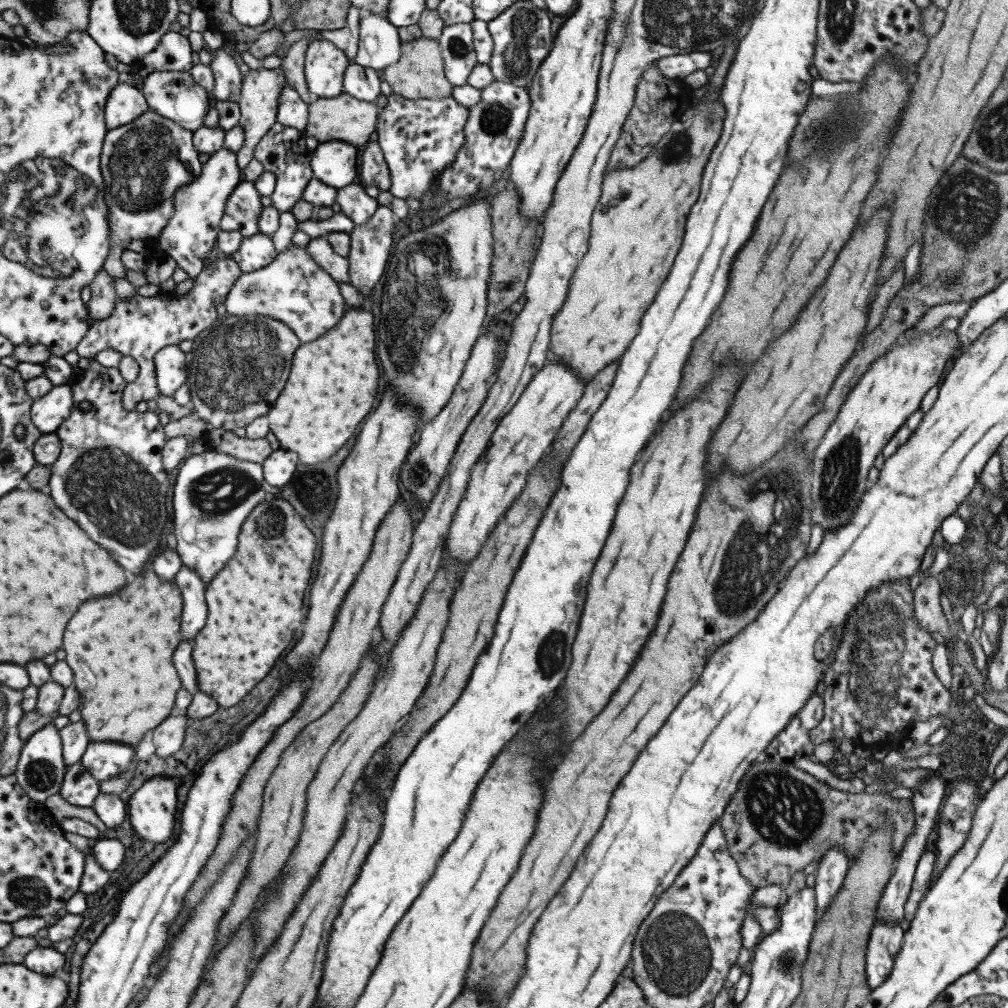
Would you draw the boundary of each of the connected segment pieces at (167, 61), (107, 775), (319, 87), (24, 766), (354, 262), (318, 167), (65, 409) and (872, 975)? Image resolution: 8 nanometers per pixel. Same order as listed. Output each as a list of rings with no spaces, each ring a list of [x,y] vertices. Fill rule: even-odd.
[[[169,32],[163,36],[162,43],[155,48],[155,51],[150,52],[150,55],[145,56],[136,64],[133,72],[141,77],[138,86],[142,89],[145,78],[153,72],[190,73],[193,66],[195,66],[193,46],[191,46],[189,38],[182,32]]]
[[[91,741],[82,758],[88,771],[103,784],[132,767],[135,747],[113,741]]]
[[[314,40],[307,51],[306,79],[315,98],[334,98],[343,93],[342,78],[351,63],[343,51],[327,40]]]
[[[53,723],[48,724],[43,730],[35,732],[25,743],[16,772],[18,784],[23,786],[33,800],[45,804],[51,796],[60,795],[67,772],[60,729]]]
[[[379,205],[370,219],[363,224],[354,225],[349,235],[349,252],[347,253],[348,283],[363,296],[371,294],[371,286],[384,274],[386,262],[392,248],[391,235],[395,226],[396,218],[391,210],[384,205]]]
[[[343,141],[318,143],[311,157],[314,176],[334,189],[347,186],[357,176],[355,146]]]
[[[59,385],[49,394],[34,399],[32,420],[42,433],[56,432],[70,418],[74,406],[73,386]]]
[[[875,921],[872,924],[864,962],[869,990],[878,988],[887,978],[893,959],[899,952],[903,933],[899,923],[895,921]]]

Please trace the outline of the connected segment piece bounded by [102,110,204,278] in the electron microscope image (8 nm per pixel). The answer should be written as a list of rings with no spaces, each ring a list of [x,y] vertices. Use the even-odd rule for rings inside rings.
[[[151,110],[134,122],[109,130],[102,152],[102,172],[106,184],[104,201],[109,207],[108,223],[111,236],[111,252],[104,264],[104,269],[112,277],[125,276],[126,266],[122,261],[122,256],[127,242],[137,239],[157,239],[166,230],[175,212],[175,193],[179,188],[185,187],[203,174],[204,164],[199,162],[199,153],[194,143],[194,131],[187,130],[183,128],[183,125]]]

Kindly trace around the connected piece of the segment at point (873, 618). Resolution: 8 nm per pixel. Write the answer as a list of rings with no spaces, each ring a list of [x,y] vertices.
[[[908,581],[883,583],[869,591],[857,603],[846,620],[839,639],[833,662],[822,672],[823,692],[822,719],[809,731],[809,740],[814,745],[830,741],[838,750],[841,740],[850,740],[857,747],[873,751],[881,747],[899,749],[901,743],[916,722],[929,717],[941,717],[946,725],[947,714],[955,708],[950,694],[944,689],[931,669],[931,656],[939,639],[918,626],[913,618],[912,593]]]

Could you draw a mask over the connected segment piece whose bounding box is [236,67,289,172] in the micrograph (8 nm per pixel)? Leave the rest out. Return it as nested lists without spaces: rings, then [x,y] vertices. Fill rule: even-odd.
[[[275,68],[275,70],[250,70],[244,78],[242,86],[242,96],[238,103],[242,111],[240,125],[245,129],[246,141],[244,147],[236,152],[237,166],[243,172],[245,168],[255,159],[256,146],[263,140],[263,137],[275,126],[278,121],[279,99],[283,89],[288,86],[288,78],[283,68]]]

